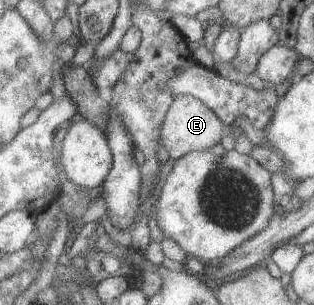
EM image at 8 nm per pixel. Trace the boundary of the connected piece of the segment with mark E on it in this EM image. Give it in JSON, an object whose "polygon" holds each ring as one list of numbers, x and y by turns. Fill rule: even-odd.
{"polygon":[[184,93,171,104,163,126,164,156,178,160,192,151,211,150,226,135,226,124,219,114,195,95]]}

